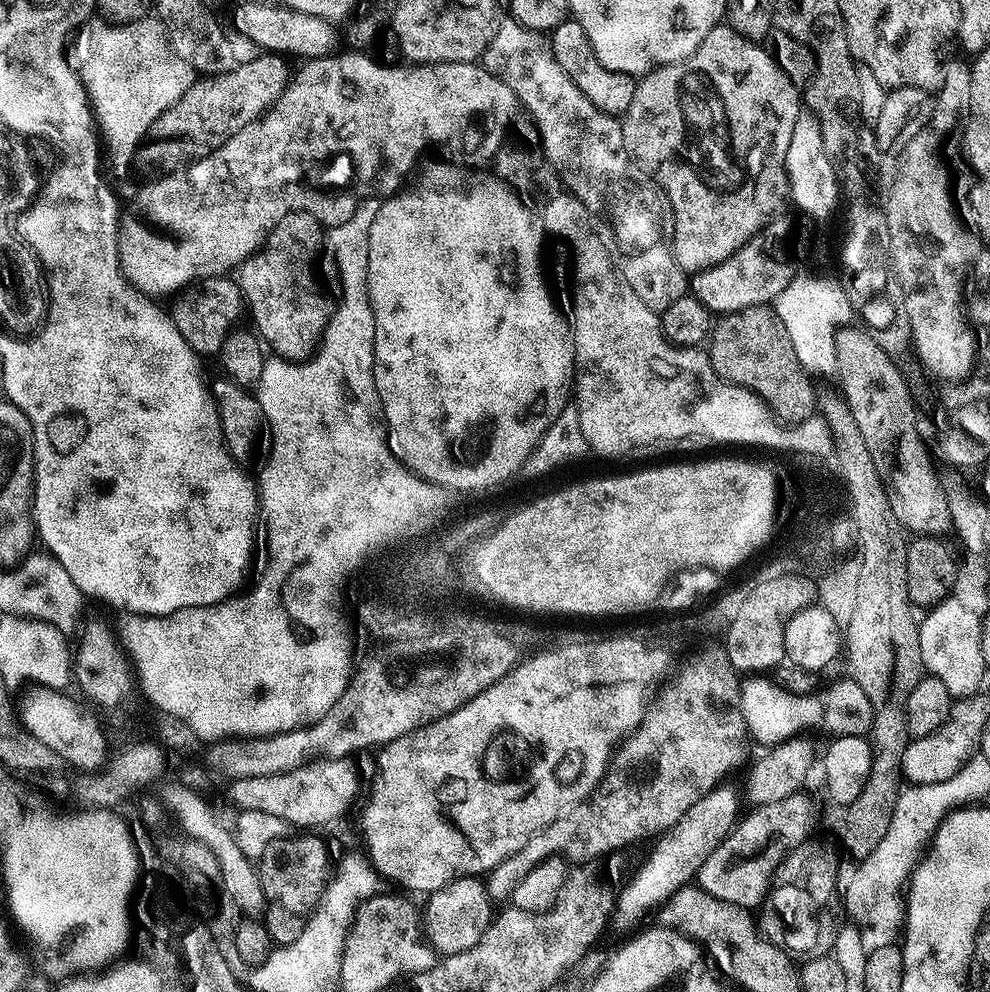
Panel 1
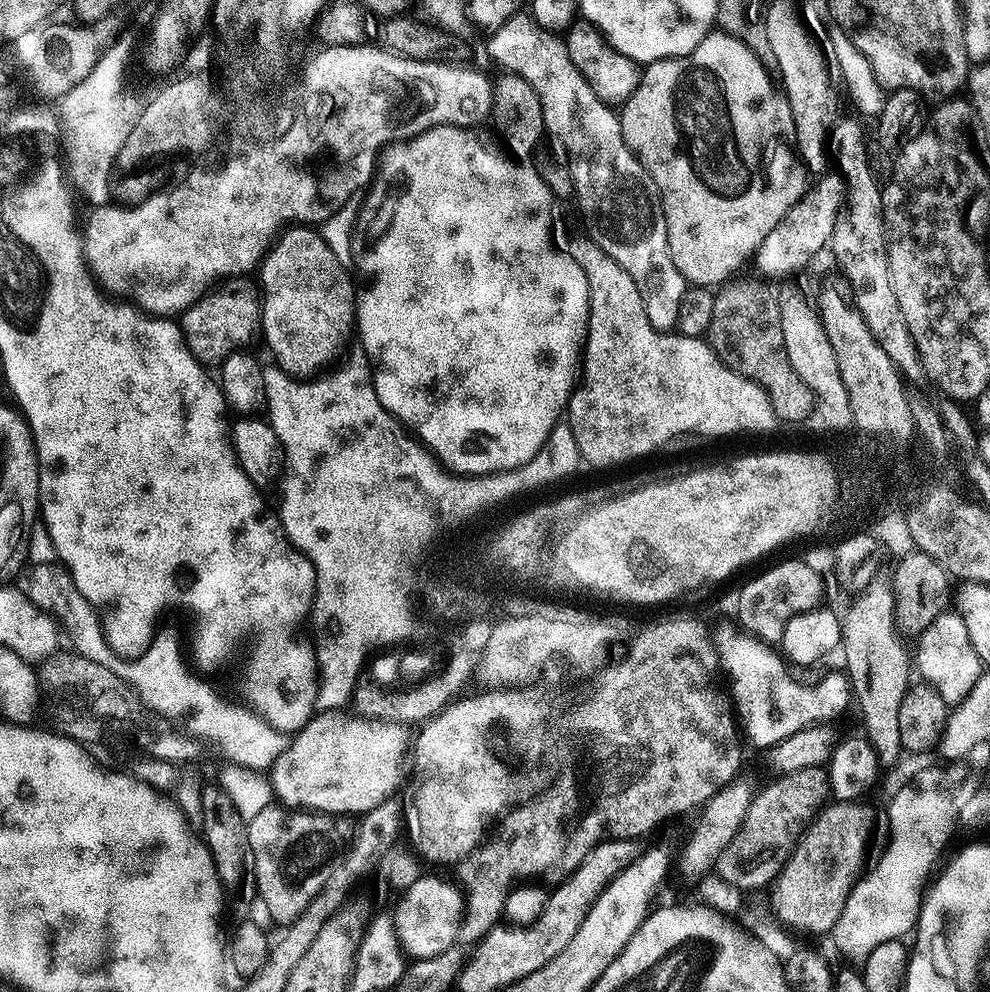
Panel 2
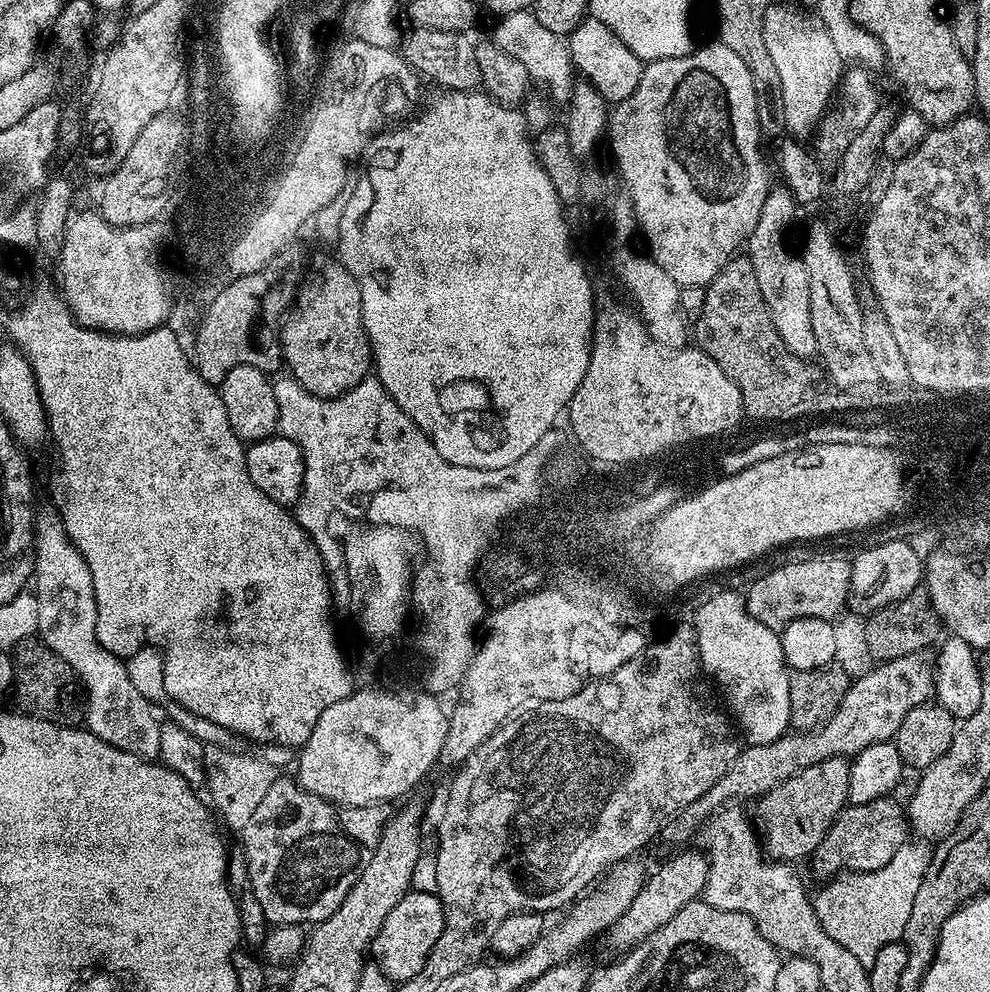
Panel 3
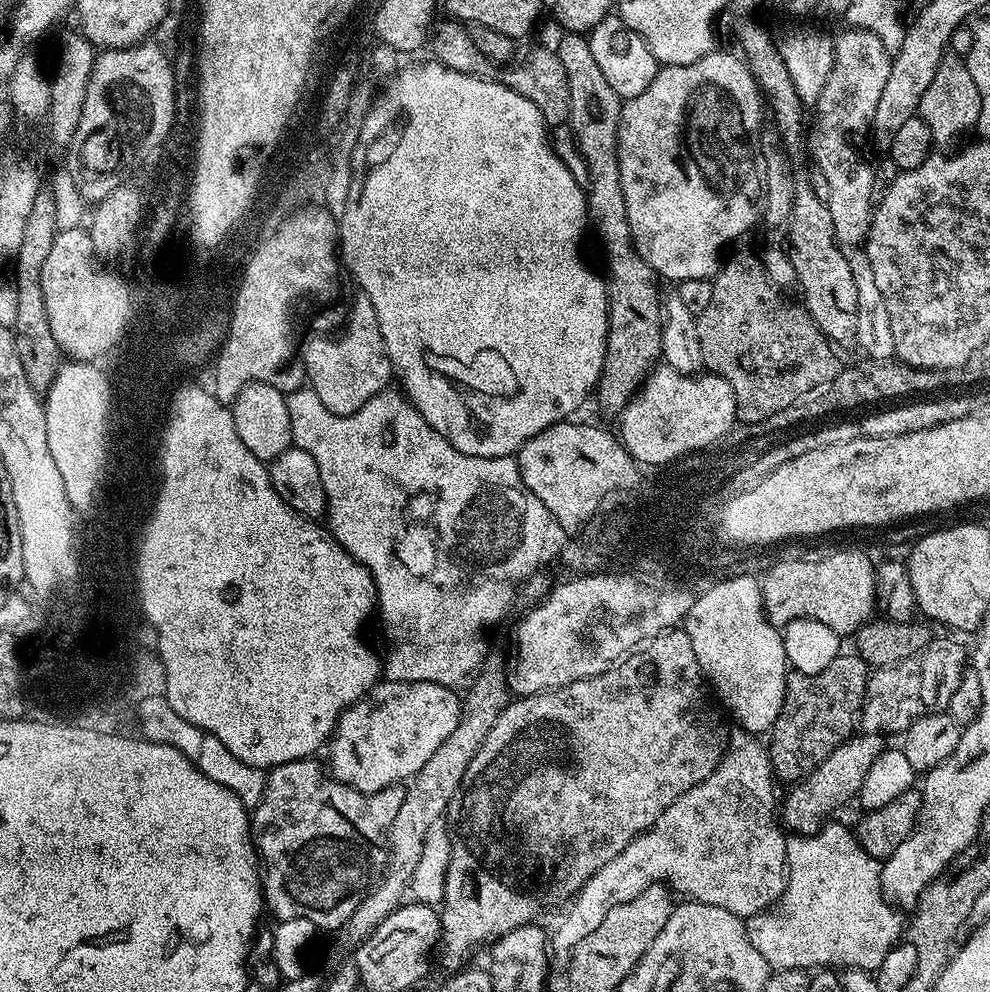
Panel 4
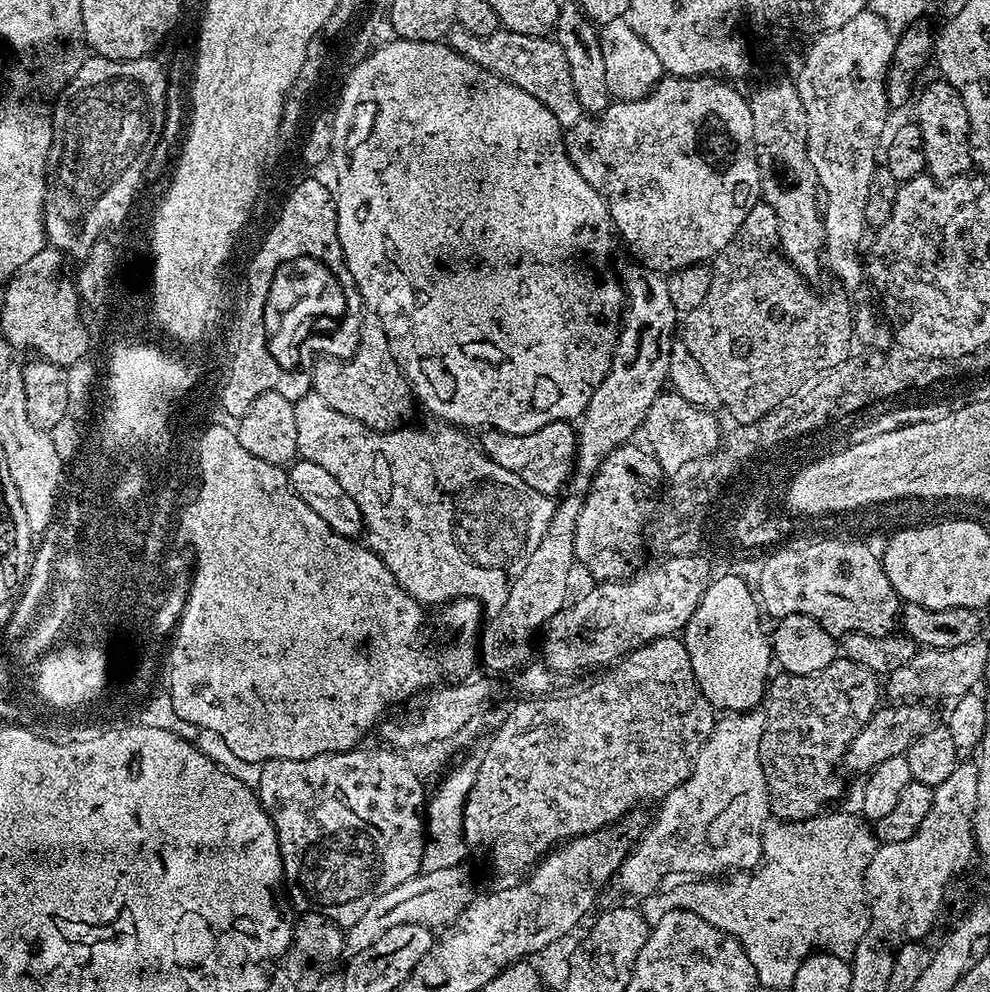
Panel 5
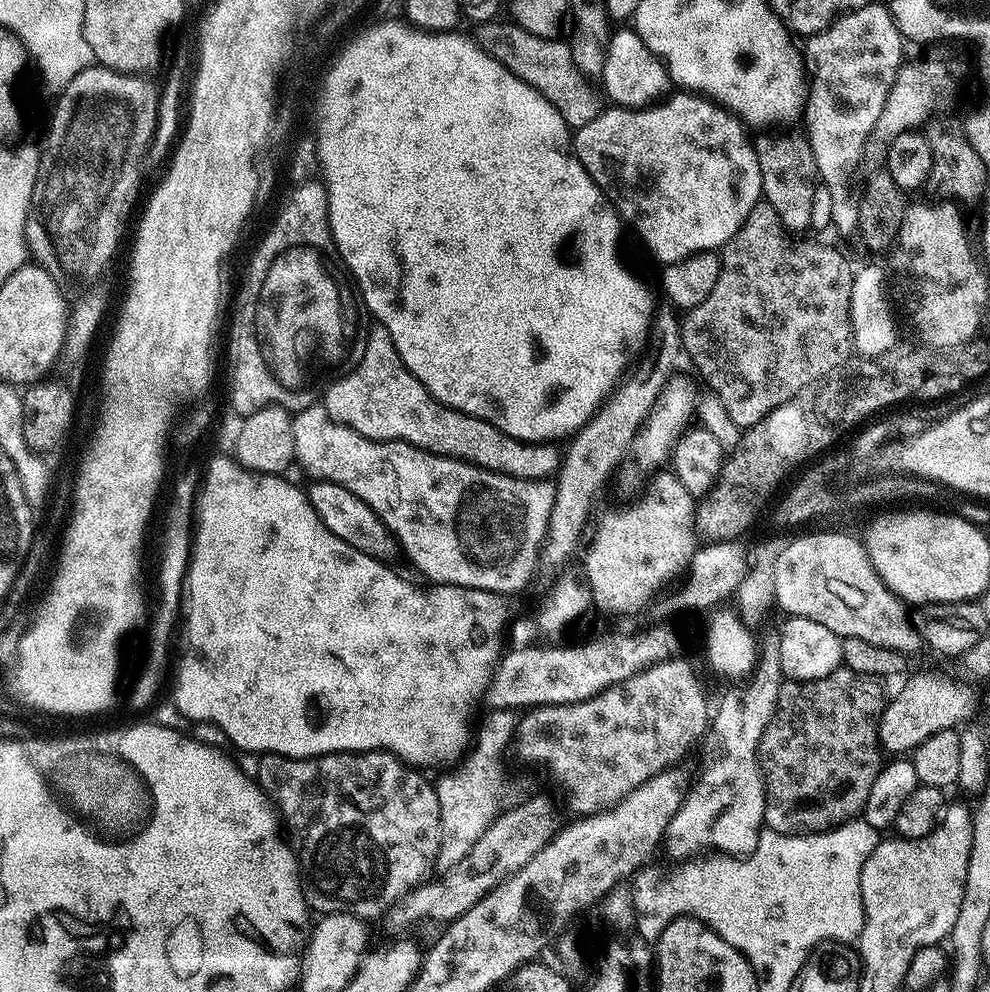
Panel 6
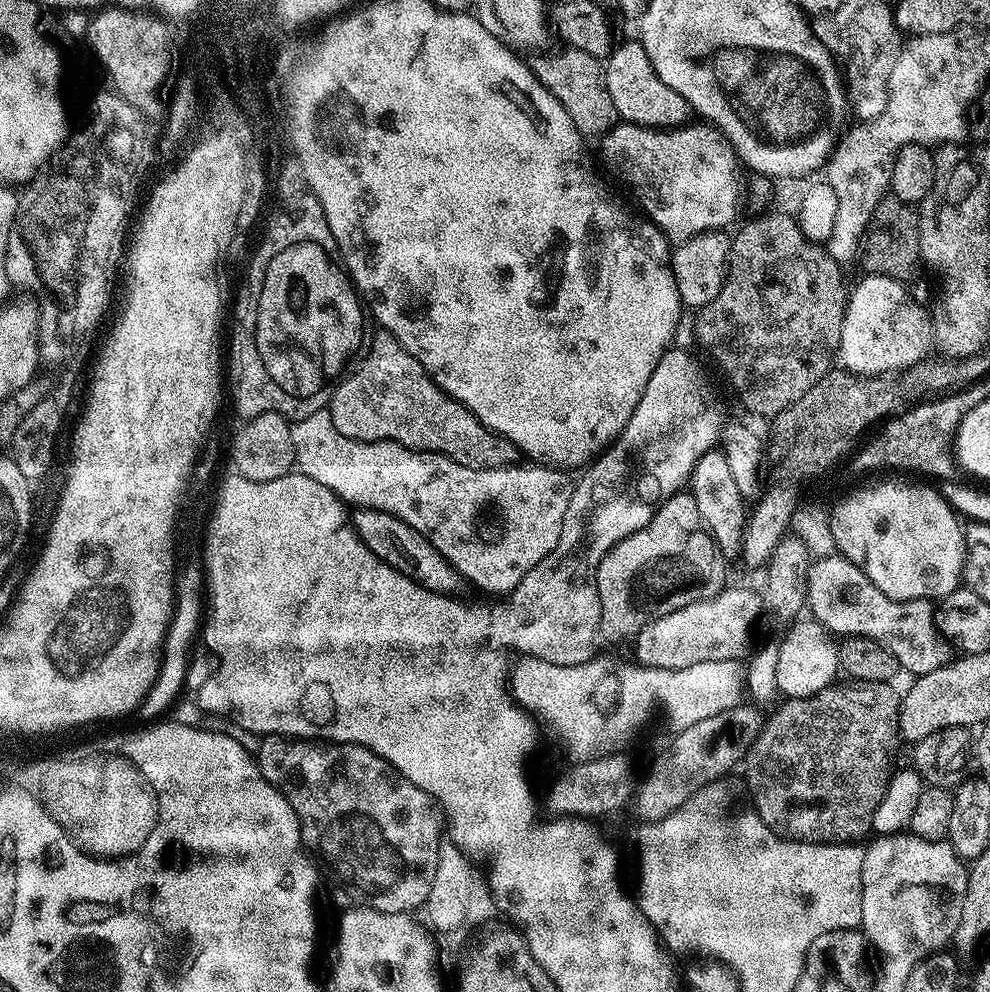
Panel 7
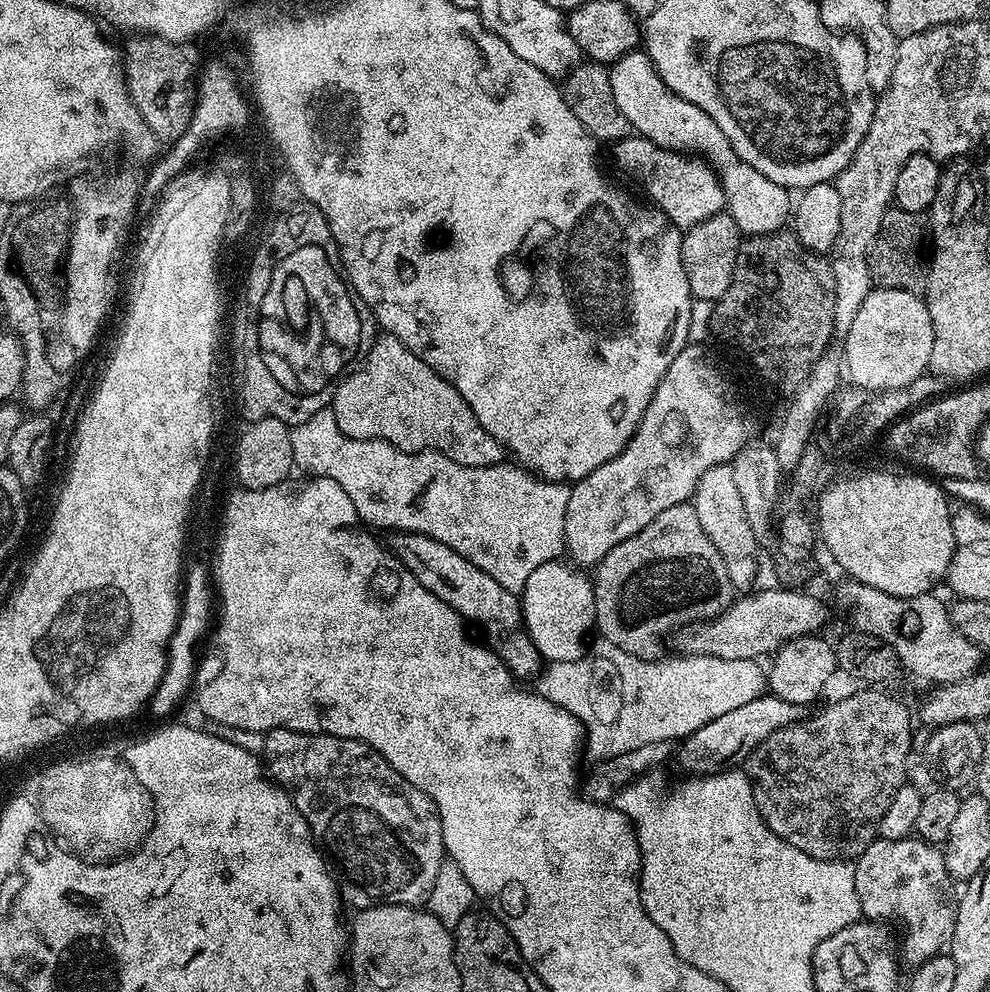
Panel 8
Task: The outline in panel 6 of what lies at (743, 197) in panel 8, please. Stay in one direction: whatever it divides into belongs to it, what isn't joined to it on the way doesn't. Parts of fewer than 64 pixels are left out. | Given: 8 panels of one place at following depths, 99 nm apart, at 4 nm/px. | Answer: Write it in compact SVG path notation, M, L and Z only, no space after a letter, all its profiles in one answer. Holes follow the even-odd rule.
M631 27L621 28L624 28L621 32L620 29L613 31L608 43L602 77L603 95L613 105L621 108L647 108L663 101L670 92L668 71L665 70L664 63L649 50L646 42L642 42L642 38Z

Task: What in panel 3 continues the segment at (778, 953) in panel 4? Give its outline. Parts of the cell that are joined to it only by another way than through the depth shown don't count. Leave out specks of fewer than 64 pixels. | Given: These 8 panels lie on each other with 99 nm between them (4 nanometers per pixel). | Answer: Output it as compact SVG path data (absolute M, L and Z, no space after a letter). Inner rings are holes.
M909 839L898 854L886 862L886 866L873 872L841 874L829 879L829 884L817 896L815 893L811 897L826 934L830 934L838 946L846 946L846 950L850 950L864 968L871 966L874 954L878 954L882 946L895 944L903 937L914 898L918 895L918 886L922 886L933 851L933 845L927 839Z

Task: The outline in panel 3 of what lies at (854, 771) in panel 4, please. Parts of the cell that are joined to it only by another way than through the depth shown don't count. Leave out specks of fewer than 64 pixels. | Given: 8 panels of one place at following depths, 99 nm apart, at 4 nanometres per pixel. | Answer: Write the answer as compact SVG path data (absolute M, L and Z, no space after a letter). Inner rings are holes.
M843 756L826 758L814 766L806 766L786 782L771 788L759 797L755 819L762 837L762 847L771 859L777 862L797 862L815 853L817 846L826 838L833 820L849 803L848 783L851 763Z

